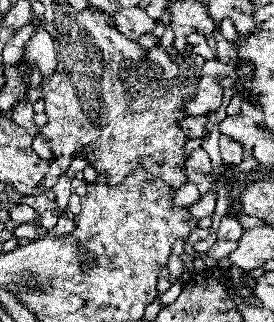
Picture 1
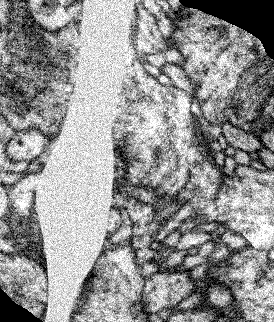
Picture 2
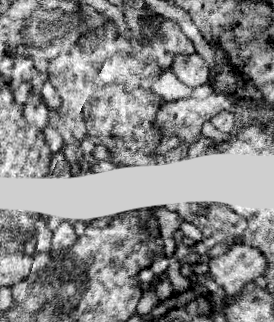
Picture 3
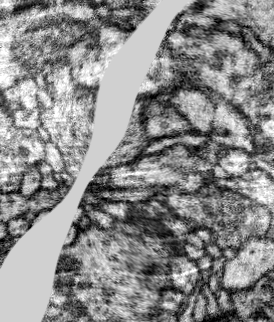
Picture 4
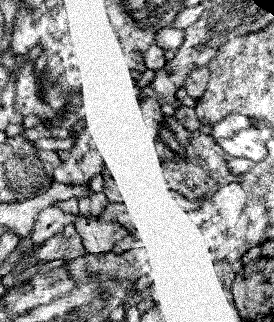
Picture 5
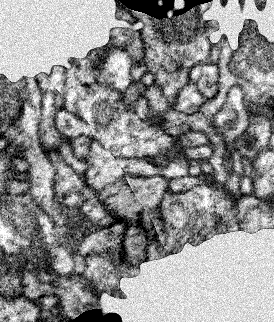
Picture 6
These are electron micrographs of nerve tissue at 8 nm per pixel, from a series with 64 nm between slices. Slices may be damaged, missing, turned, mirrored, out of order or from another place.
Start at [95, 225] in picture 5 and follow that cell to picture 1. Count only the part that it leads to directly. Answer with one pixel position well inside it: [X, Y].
[207, 102]

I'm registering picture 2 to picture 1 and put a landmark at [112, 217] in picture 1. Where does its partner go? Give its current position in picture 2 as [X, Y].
[248, 199]

